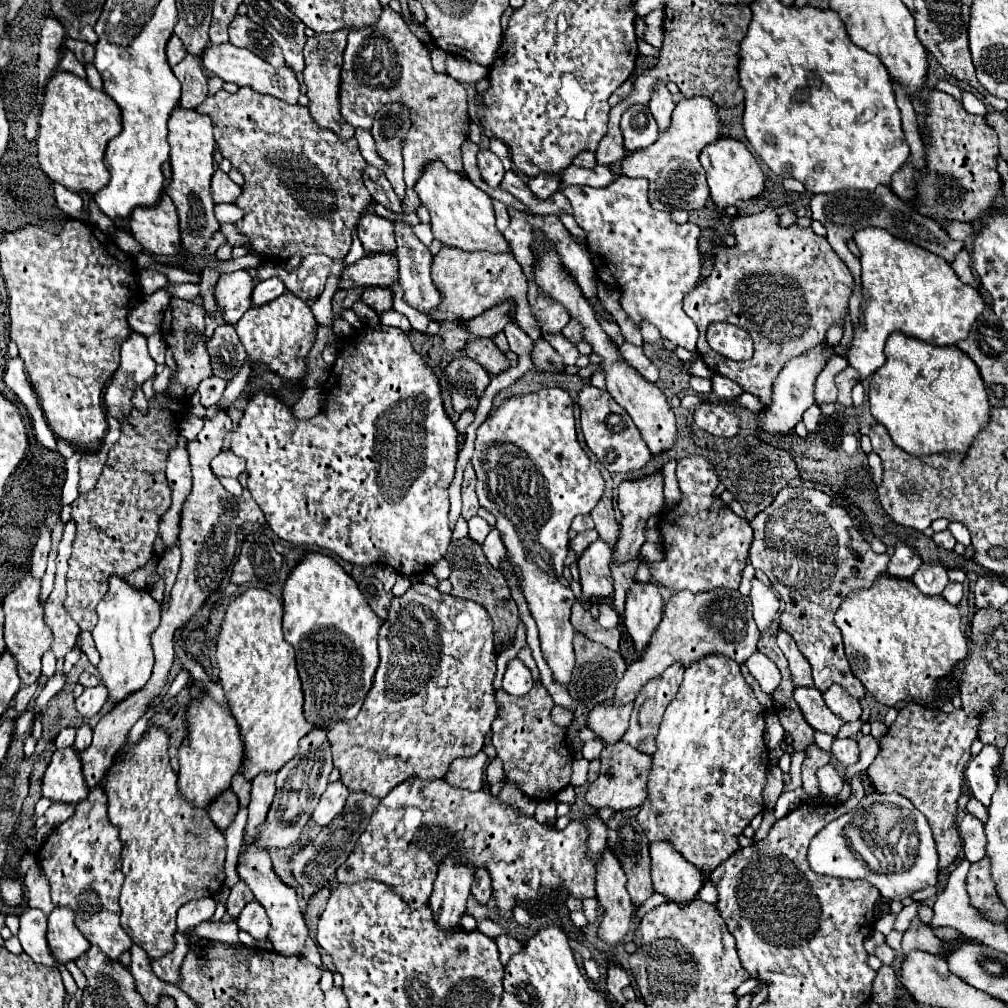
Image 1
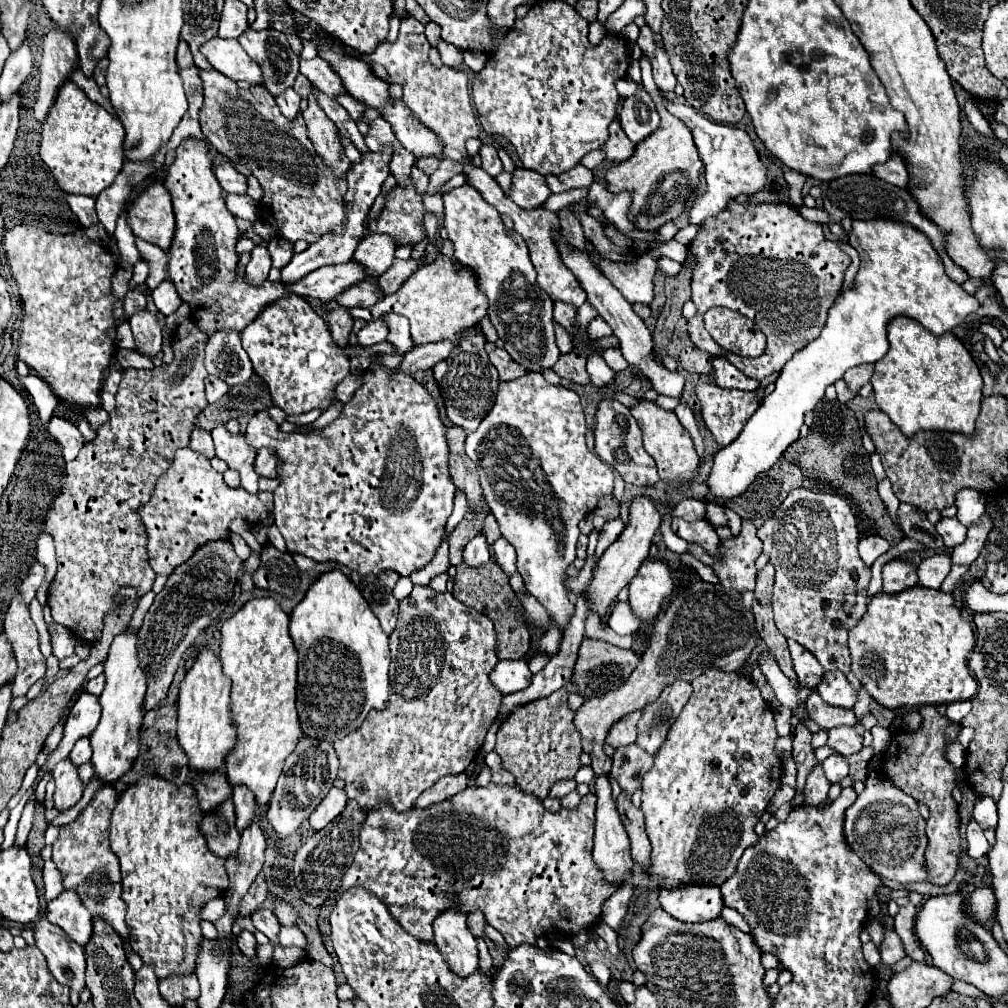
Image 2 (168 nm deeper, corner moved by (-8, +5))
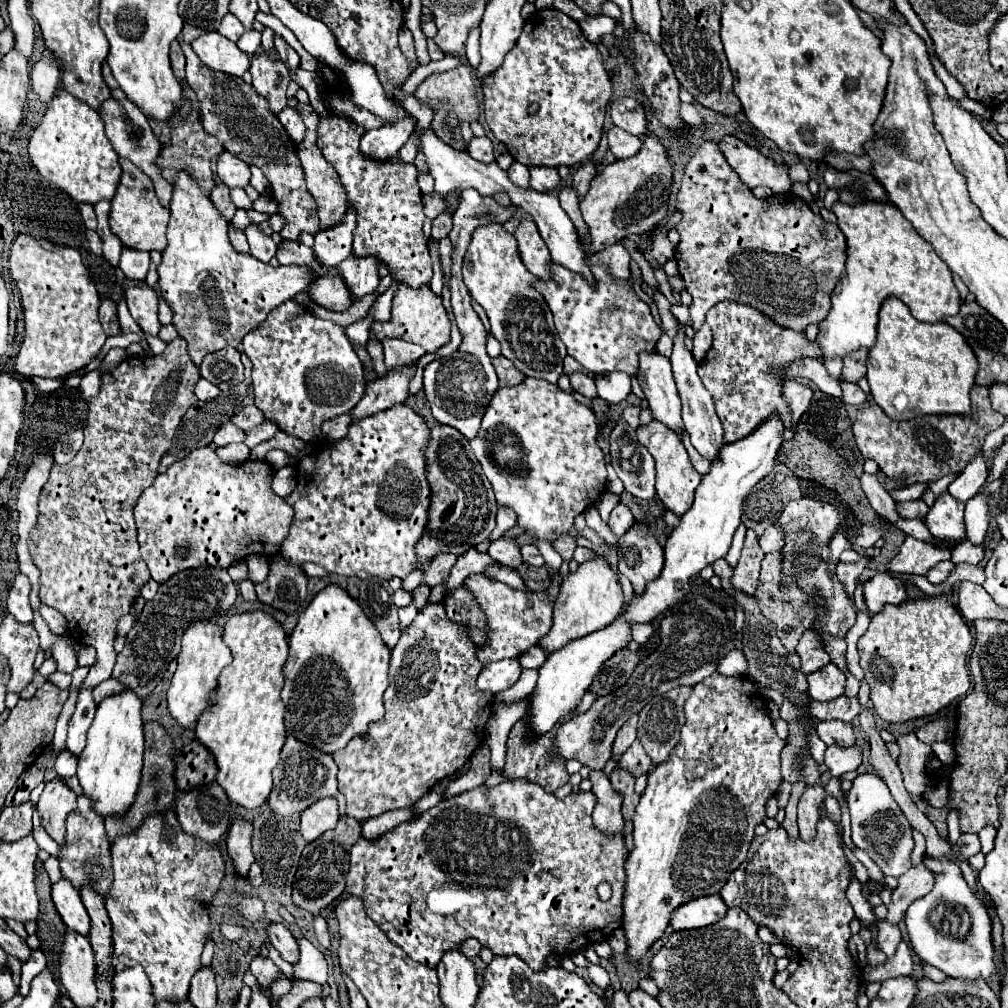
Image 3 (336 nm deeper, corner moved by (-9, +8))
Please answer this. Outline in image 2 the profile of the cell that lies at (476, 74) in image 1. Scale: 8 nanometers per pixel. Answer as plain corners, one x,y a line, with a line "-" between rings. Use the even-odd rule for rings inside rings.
440,41
438,43
438,51
440,51
440,57
442,57
444,65
448,65
452,69
458,69
464,63
464,51
460,51
458,47
454,47
452,43

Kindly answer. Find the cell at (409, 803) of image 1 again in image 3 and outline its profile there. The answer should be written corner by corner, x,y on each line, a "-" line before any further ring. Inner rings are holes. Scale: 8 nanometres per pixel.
503,780
495,788
473,788
439,802
419,820
403,822
379,840
367,842
361,838
353,844
345,892
361,898
365,912
385,936
427,968
437,968
445,952
467,938
475,938
495,956
515,954
531,970
541,972
547,968
549,954
581,952
621,928
623,864
629,852
623,834
605,836
597,832
591,820
593,808
595,796
591,792
557,800
535,784
525,784
525,780
-
601,882
609,882
613,890
607,902
601,902
595,890

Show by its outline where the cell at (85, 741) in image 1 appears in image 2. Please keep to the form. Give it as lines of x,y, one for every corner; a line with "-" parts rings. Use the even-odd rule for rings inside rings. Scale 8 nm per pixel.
88,737
78,739
76,745
74,745
74,749
70,751
70,759
72,759
72,763
76,763
76,765
86,763
86,761
90,759
90,755
92,755
92,745
90,745
90,739
88,739

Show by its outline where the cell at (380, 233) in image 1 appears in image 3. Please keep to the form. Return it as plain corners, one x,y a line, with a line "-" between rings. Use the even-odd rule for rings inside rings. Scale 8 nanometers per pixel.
349,256
337,266
339,276
343,278
353,302
375,292
379,284
377,268
379,268
377,260
357,260
353,256

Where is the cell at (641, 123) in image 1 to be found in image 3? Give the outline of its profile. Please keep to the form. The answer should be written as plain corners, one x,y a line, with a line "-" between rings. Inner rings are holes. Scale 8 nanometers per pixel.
615,98
611,102
611,120
617,128
633,136
645,134
645,110
635,98

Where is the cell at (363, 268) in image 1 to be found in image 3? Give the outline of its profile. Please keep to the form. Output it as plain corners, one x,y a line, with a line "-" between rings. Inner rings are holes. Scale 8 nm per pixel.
181,172
175,180
169,212
169,244
157,268
159,294
171,308
173,326
179,338
187,342
189,358
195,366
199,366
207,354
225,346
237,348
243,336
255,330
273,308
305,292
317,278
307,268
273,268
249,254
237,252
227,238
227,220
221,218
207,196
201,196
187,172

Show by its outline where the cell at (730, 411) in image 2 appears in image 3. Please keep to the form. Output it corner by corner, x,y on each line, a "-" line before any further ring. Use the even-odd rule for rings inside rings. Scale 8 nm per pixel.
723,300
723,302
715,304
707,312
707,324
711,326
711,332
713,332
713,344
711,344
705,360
699,364
697,372
701,376
703,386
713,396
715,412
723,424
723,430
725,430
725,444
733,444
735,440
743,440
755,428
759,428
769,416
777,416
785,430
793,430
791,408
783,398
783,376
773,374
771,370
775,366
785,368
791,362
805,358
805,356
815,358
815,360
821,358
821,348
817,346
817,342
809,342
803,332
781,328
769,316
761,316
761,312
757,308
743,304
743,302
737,302
737,300

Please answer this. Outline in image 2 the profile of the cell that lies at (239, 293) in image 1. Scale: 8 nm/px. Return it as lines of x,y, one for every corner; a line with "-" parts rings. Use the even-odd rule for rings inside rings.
256,245
250,253
250,263
246,265
246,283
248,285
254,285
254,287
260,287
266,283
268,279
268,271
270,271
270,255
268,255
268,249
266,247
260,247

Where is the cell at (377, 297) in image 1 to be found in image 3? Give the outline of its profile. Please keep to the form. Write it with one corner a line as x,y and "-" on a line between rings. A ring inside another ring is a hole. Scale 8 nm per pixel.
331,272
329,276
321,276
315,278
309,284
309,292
313,302
317,302
319,306
327,308
327,310
347,310
351,306
351,296
349,290
345,288
345,282
341,280
339,274

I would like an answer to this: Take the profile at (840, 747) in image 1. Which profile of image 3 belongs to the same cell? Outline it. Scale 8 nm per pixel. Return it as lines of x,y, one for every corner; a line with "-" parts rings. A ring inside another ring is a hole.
825,720
817,722
817,736
827,744
827,746
855,746
855,736
853,736
853,726
841,720

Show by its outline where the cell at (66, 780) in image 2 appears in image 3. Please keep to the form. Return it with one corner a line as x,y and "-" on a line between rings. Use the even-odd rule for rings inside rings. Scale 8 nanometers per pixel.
51,780
47,782
39,802
37,802
37,812
41,816
41,824
45,832
59,844
63,846
65,842
65,820
77,808
77,796
61,782
61,780

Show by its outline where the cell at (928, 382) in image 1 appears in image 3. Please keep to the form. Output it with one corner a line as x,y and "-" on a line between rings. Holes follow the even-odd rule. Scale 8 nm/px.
885,298
879,308
877,340
869,350
867,358
867,380
871,386
871,396
877,406
893,420
911,420
925,414
967,414
971,410
969,390
975,384
973,376
977,372
977,358
971,352
965,338
947,322
919,322
911,316
909,308
899,298

